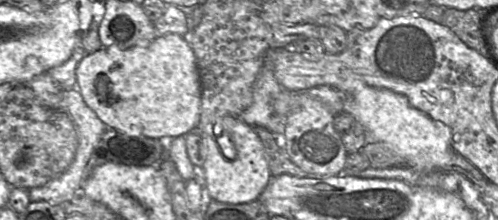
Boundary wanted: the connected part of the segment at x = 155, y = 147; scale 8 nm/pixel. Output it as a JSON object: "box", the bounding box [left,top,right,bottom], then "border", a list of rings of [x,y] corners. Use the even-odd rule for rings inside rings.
{"box":[83,128,169,181],"border":[[[108,128],[102,135],[99,143],[92,153],[87,166],[85,167],[85,170],[83,172],[83,181],[85,178],[93,173],[93,169],[95,167],[103,165],[105,163],[111,162],[135,166],[159,166],[159,164],[166,158],[169,158],[169,140],[147,138],[145,136],[129,136],[116,129]]]}

